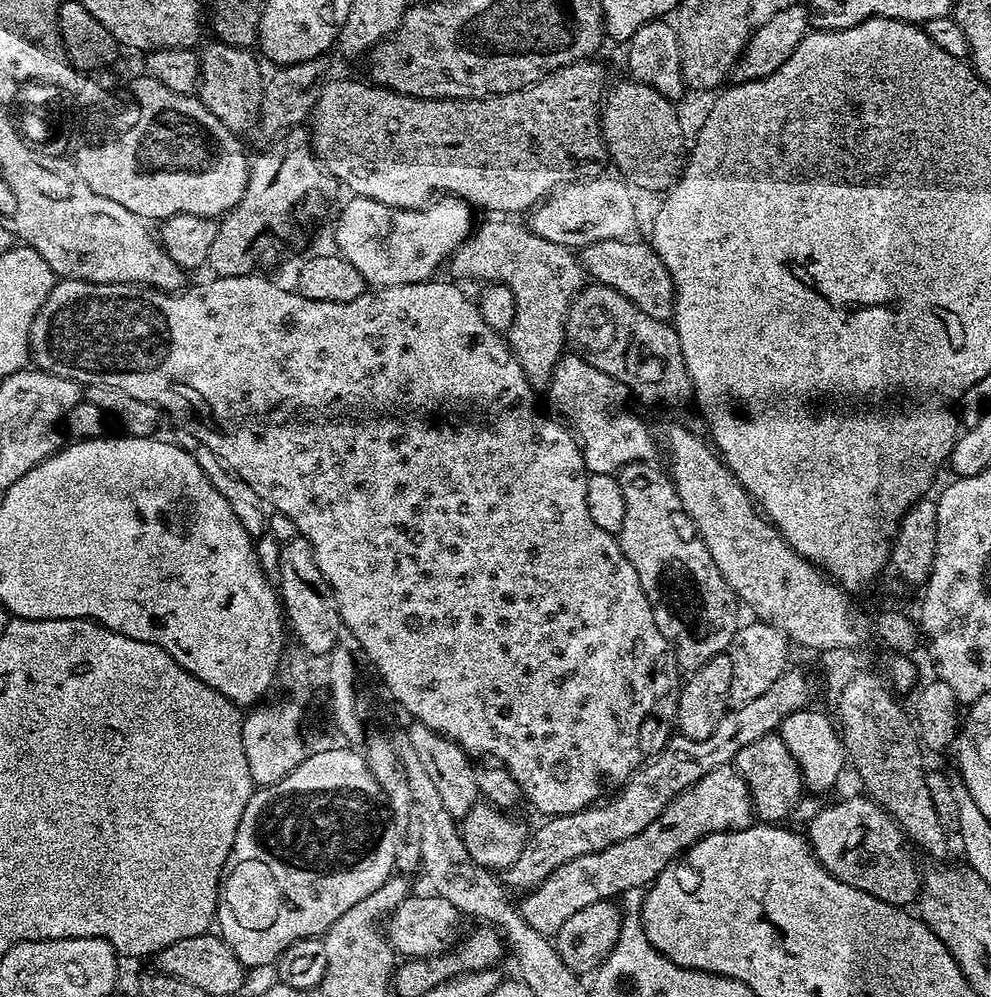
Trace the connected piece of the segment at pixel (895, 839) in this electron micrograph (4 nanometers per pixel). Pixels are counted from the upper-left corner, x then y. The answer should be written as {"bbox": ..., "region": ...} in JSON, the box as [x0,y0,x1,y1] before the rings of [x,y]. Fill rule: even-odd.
{"bbox":[806,795,922,905],"region":[[[859,795],[848,796],[837,804],[825,803],[817,816],[806,824],[812,853],[831,876],[846,882],[846,886],[854,886],[854,890],[862,890],[887,904],[915,905],[922,872],[916,869],[913,849],[906,843],[900,825],[888,813],[867,795]]]}

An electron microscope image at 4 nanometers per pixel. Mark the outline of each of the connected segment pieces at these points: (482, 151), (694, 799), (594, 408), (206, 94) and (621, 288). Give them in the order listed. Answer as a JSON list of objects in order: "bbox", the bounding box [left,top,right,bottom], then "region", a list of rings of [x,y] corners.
[{"bbox":[310,58,609,214],"region":[[[592,58],[581,60],[578,64],[571,64],[551,72],[546,78],[522,90],[514,90],[501,96],[484,96],[480,100],[420,100],[416,96],[402,96],[398,92],[391,92],[390,89],[381,88],[371,82],[363,84],[360,80],[330,81],[329,79],[321,87],[320,97],[317,98],[316,105],[312,107],[310,115],[312,151],[322,161],[324,171],[330,176],[335,176],[345,189],[353,188],[351,191],[355,195],[369,196],[370,199],[388,204],[391,208],[423,208],[437,194],[447,194],[467,200],[477,209],[485,208],[488,214],[516,214],[512,212],[524,211],[527,213],[551,196],[555,189],[571,181],[575,177],[572,175],[579,168],[592,168],[600,159],[602,161],[605,159],[604,135],[600,133],[600,113],[609,84],[603,66],[595,64],[596,62]]]},{"bbox":[519,764,754,937],"region":[[[732,764],[718,766],[718,770],[710,770],[704,778],[698,778],[692,786],[682,790],[675,796],[646,826],[646,830],[638,830],[634,838],[622,838],[622,842],[614,842],[604,850],[592,854],[582,854],[582,858],[574,858],[566,862],[566,866],[558,866],[554,874],[550,874],[537,888],[531,889],[524,901],[519,901],[521,915],[543,936],[555,937],[558,930],[566,923],[566,918],[578,914],[599,900],[615,901],[623,897],[626,890],[635,888],[647,889],[652,881],[666,870],[666,866],[679,860],[689,848],[702,838],[712,836],[715,832],[737,832],[739,828],[751,828],[754,823],[754,792],[746,786],[740,771]]]},{"bbox":[546,354,658,476],"region":[[[579,354],[568,355],[561,355],[557,362],[546,395],[552,403],[551,411],[559,417],[568,433],[576,440],[584,459],[584,467],[589,473],[610,476],[619,473],[620,468],[630,462],[651,461],[656,448],[658,452],[657,437],[656,440],[652,437],[651,430],[634,413],[611,408],[600,401],[600,396],[616,396],[622,392],[621,385],[614,378],[602,374],[602,370],[590,366]]]},{"bbox":[198,42,264,134],"region":[[[212,42],[205,52],[199,53],[201,81],[198,98],[229,130],[237,134],[243,133],[243,128],[257,119],[264,93],[264,80],[252,54],[249,49],[235,48],[223,42]]]},{"bbox":[578,238,676,321],"region":[[[637,238],[626,240],[607,240],[606,242],[594,242],[579,249],[578,263],[585,273],[588,272],[593,281],[601,284],[609,284],[614,290],[618,290],[638,310],[650,314],[650,318],[671,321],[672,311],[676,308],[676,291],[672,275],[666,270],[662,258],[652,249],[651,243],[644,244]]]}]

